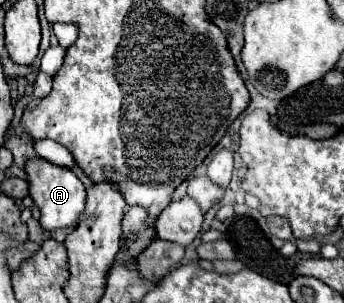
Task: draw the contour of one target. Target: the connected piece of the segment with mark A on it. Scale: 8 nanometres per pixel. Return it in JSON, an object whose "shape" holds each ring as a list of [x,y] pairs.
{"shape":[[[36,159],[36,161],[26,163],[26,173],[28,173],[28,183],[30,183],[30,197],[34,199],[34,205],[42,213],[40,225],[46,231],[70,229],[82,223],[84,211],[86,211],[86,189],[82,181],[70,169],[58,167],[44,159]]]}

